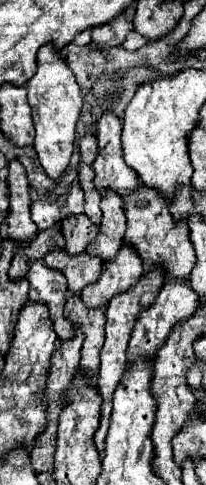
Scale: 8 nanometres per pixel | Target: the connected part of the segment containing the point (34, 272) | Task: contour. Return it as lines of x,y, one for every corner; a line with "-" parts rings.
34,261
26,275
30,283
30,301
32,303
46,303
50,311
50,321
54,323
54,331
58,339
66,339
70,331
74,331
72,323
62,315
66,305
66,277
60,271
48,269
44,261

